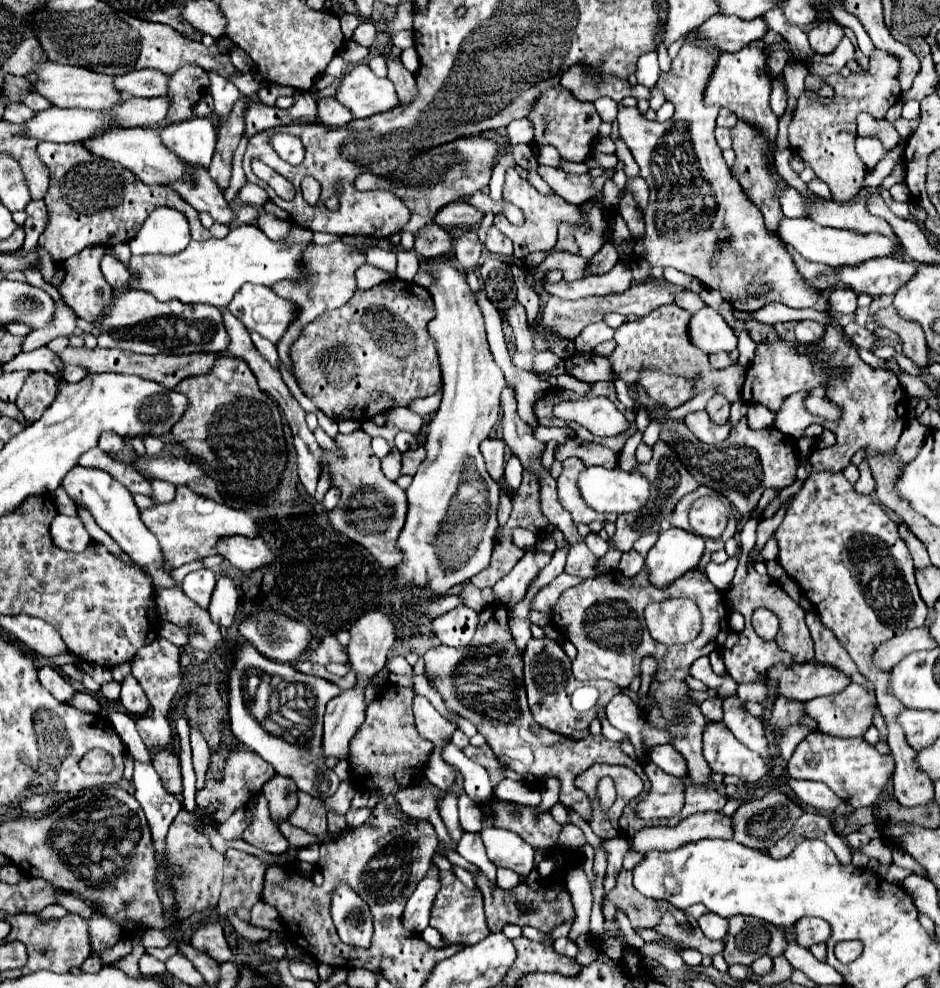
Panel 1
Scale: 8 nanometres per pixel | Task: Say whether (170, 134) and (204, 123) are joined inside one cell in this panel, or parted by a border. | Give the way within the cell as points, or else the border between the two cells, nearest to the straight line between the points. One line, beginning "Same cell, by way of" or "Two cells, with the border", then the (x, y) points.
Same cell, by way of (187, 128)

